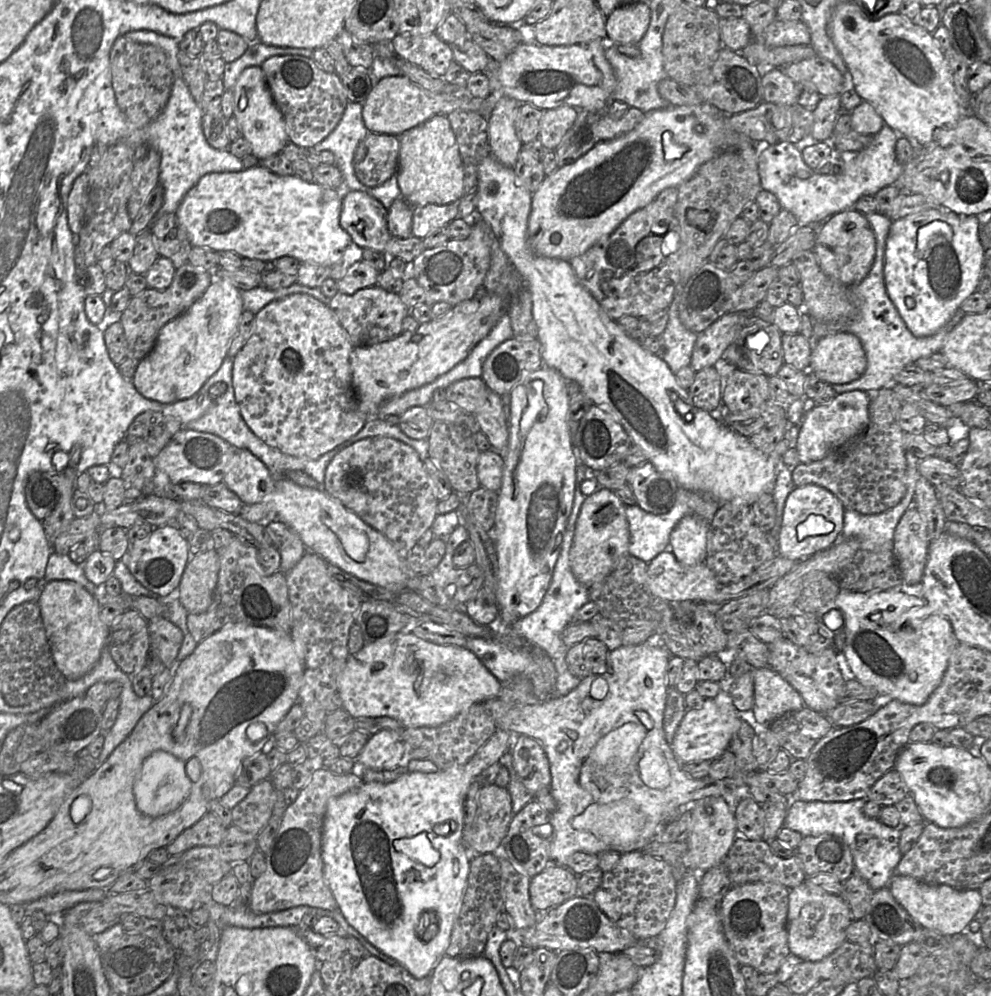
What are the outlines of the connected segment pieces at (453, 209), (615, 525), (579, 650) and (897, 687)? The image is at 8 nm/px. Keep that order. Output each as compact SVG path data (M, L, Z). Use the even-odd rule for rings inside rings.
M458 201L444 205L413 206L412 235L424 239L457 217Z
M598 487L586 496L576 521L573 542L569 553L575 578L585 587L601 582L628 553L629 528L625 504L614 491Z
M587 638L568 649L566 663L571 674L583 679L608 671L609 652L598 638Z
M899 588L866 593L841 589L831 603L815 613L817 619L823 620L831 609L842 612L843 654L858 681L876 689L883 701L896 699L921 705L929 699L959 643L946 617L933 610L926 599L909 595Z

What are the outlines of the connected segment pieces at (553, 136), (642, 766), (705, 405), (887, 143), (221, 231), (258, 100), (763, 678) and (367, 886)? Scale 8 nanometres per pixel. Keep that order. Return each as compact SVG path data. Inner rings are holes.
M561 106L542 111L539 138L546 149L556 150L575 122L578 109L571 106Z
M657 747L644 752L639 763L639 773L643 782L653 789L663 789L671 781L669 766L664 754Z
M710 367L696 372L688 394L693 406L708 413L718 410L723 395L723 378L719 371Z
M885 124L862 150L841 153L845 168L839 175L820 174L811 169L802 158L801 148L788 141L761 146L758 172L762 190L773 193L781 207L796 217L799 225L820 226L834 214L853 209L861 196L874 196L880 189L894 184L904 170L895 155L896 142L903 137Z
M263 166L243 169L241 171L211 172L203 175L198 182L186 193L180 205L175 211L175 216L187 234L192 246L208 247L214 251L232 251L242 258L259 259L262 261L275 261L283 256L292 256L301 262L312 262L322 266L333 266L342 260L344 251L352 242L351 236L340 225L340 213L342 208L342 197L347 192L345 188L341 191L324 189L315 182L306 182L295 175L279 176L272 173Z
M250 66L241 72L233 88L233 96L233 115L242 128L243 138L252 147L251 154L264 160L282 152L289 140L286 123L273 99L261 66Z
M754 668L754 703L752 714L758 724L768 726L776 718L802 709L805 704L798 693L772 668Z
M497 729L464 765L434 773L408 771L389 783L364 782L360 787L333 797L328 802L322 834L323 874L339 911L373 946L398 961L417 979L430 975L437 960L446 953L467 888L471 860L470 851L463 845L464 801L467 791L485 768L500 761L514 746L514 735ZM450 821L456 823L456 829L452 833L444 825ZM421 832L428 834L432 846L440 853L440 860L432 867L409 858L394 847L396 839L412 837ZM427 912L435 913L435 924L429 920Z

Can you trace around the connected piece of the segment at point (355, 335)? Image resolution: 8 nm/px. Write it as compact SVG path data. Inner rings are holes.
M376 285L362 288L353 294L338 292L331 298L328 306L354 347L370 346L395 338L403 332L402 321L410 310L398 293L386 291Z

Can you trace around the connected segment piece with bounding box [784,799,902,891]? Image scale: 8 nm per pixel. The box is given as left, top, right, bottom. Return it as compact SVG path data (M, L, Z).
M791 799L786 810L784 826L799 832L803 837L829 833L842 838L853 855L854 873L863 877L876 891L882 887L888 887L888 883L902 858L899 849L901 828L892 828L880 822L878 818L867 817L863 810L866 801L867 799L806 802Z

